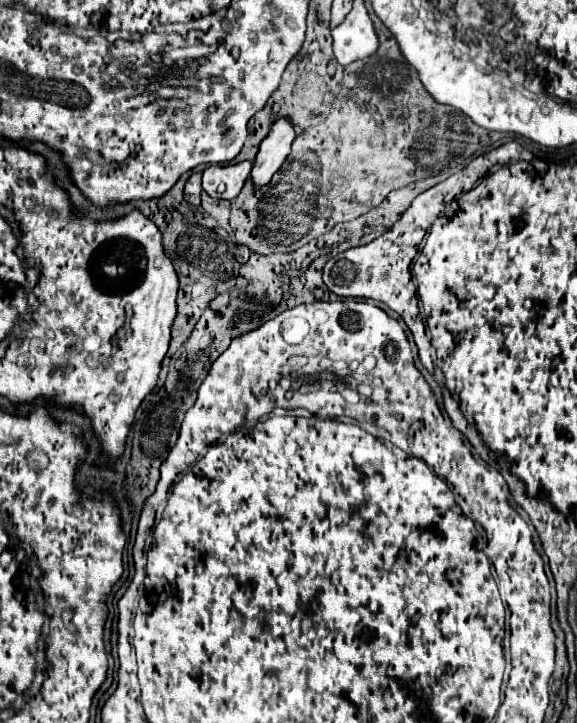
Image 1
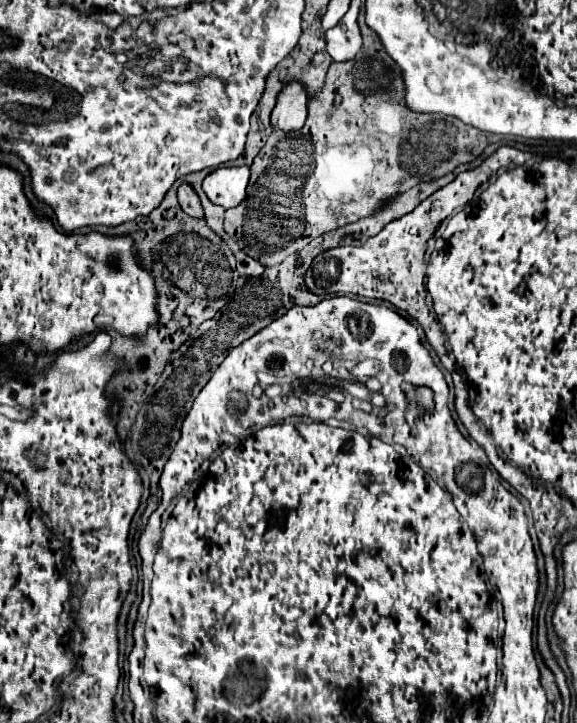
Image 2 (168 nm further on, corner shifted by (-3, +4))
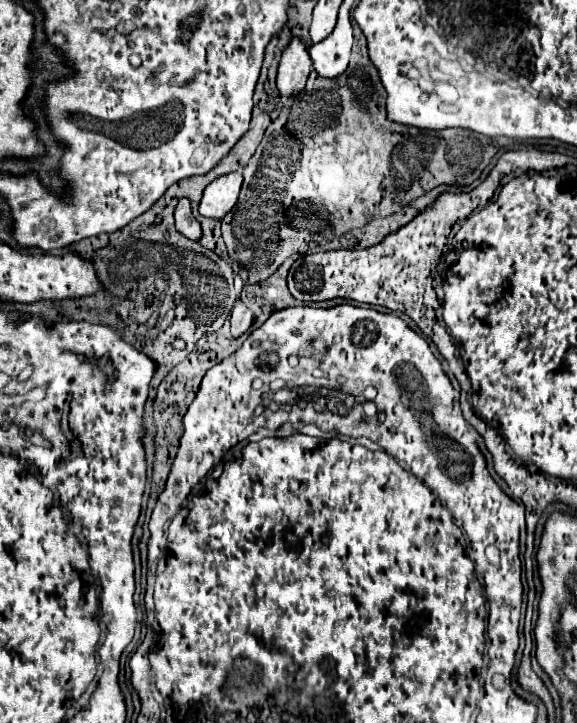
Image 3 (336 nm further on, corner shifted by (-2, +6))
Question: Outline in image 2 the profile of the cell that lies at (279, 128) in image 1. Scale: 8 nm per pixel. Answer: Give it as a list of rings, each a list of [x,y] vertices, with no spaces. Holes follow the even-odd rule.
[[[291,82],[285,86],[277,98],[277,106],[271,114],[271,126],[279,132],[301,130],[307,118],[307,92],[303,84]]]

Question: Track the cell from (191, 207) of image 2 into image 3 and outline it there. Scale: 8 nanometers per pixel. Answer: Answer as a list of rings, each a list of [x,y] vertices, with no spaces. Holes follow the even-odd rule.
[[[180,200],[178,206],[176,206],[176,212],[174,212],[174,220],[176,220],[176,230],[190,238],[190,240],[200,240],[202,238],[202,228],[200,224],[196,222],[196,218],[192,216],[192,210],[190,210],[190,202],[188,200]]]

